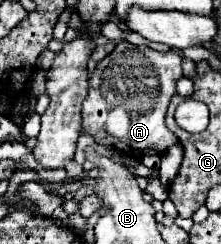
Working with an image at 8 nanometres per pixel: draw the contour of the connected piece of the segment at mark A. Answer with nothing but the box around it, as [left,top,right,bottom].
[81,41,181,159]

